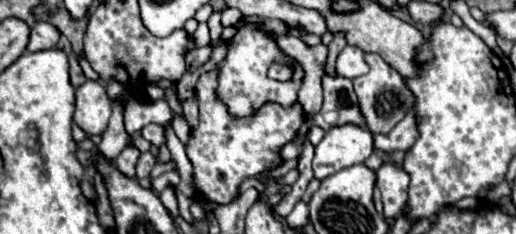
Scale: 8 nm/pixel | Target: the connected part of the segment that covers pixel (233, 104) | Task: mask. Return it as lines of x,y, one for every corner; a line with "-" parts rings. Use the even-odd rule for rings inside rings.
242,26
238,34
230,40
230,50
226,58
218,64
220,80
218,80
218,96
228,104
232,116
248,116
256,112
264,102
272,100
282,106
292,106
298,100
298,88
302,82
302,68
296,60
284,56
284,52
276,46
272,36
266,36
258,26
-
272,62
290,62
294,66
294,78
290,82
276,82
266,76
266,70

